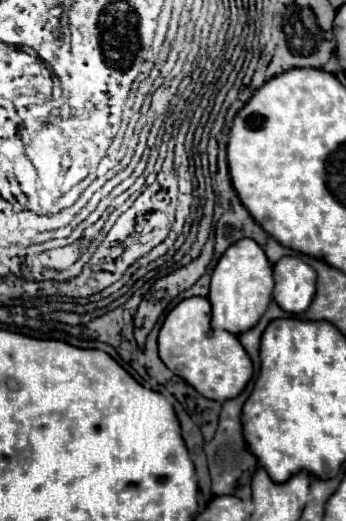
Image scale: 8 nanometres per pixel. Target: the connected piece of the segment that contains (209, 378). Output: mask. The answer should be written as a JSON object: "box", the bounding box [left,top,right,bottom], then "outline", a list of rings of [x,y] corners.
{"box":[159,297,253,401],"outline":[[[205,297],[183,299],[169,311],[159,331],[159,357],[175,375],[213,401],[237,397],[253,377],[253,363],[239,339],[229,331],[211,327],[211,305]]]}

